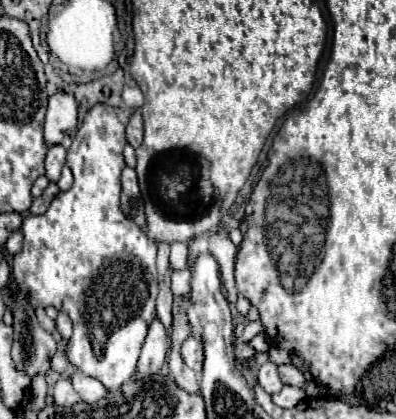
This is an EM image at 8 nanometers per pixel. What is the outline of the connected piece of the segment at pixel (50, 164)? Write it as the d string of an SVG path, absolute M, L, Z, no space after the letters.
M53 144L49 146L49 152L47 152L47 158L45 158L45 176L51 180L51 182L57 182L59 176L61 176L61 168L65 164L65 148L61 144Z

